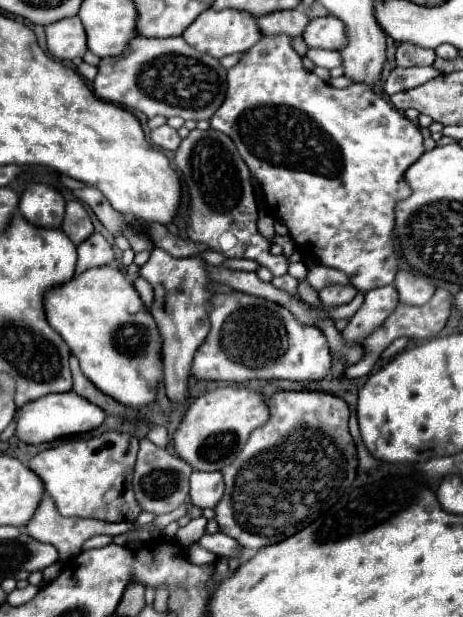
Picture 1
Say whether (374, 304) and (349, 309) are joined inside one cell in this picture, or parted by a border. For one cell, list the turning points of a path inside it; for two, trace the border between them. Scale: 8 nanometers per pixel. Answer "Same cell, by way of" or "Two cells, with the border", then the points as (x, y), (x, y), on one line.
Two cells, with the border (350, 319), (357, 312), (357, 309), (364, 303), (365, 293)

